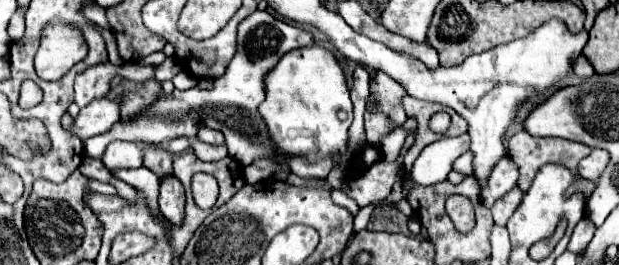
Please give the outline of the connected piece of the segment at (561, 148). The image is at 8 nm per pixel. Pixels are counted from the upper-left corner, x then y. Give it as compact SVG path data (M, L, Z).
M520 131L510 137L508 155L520 167L518 187L528 191L536 171L546 163L562 163L576 173L576 165L592 149L584 143L556 139L556 137L534 137L528 131Z

